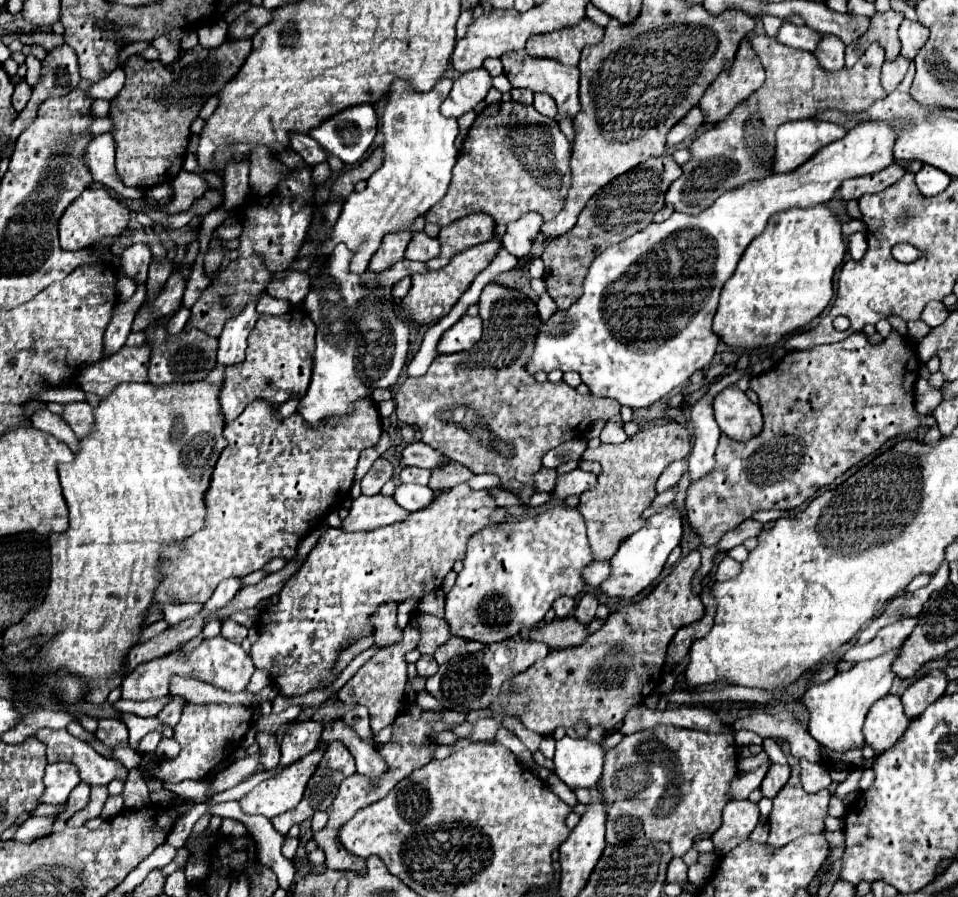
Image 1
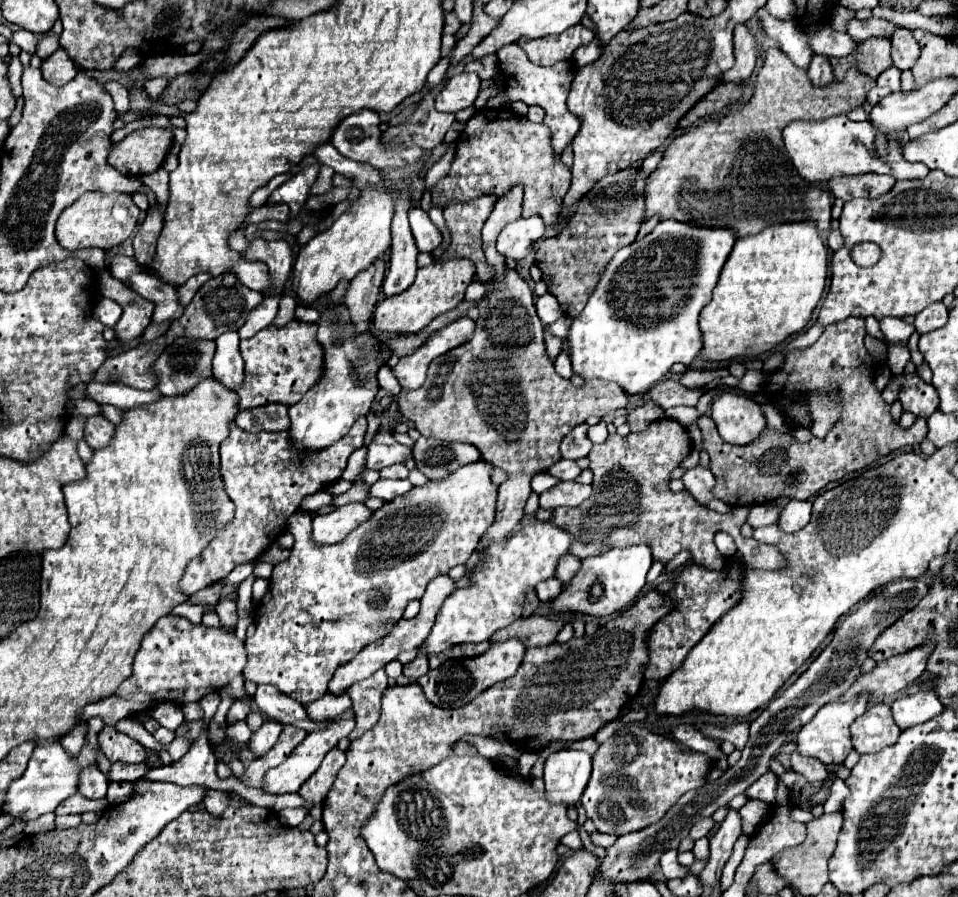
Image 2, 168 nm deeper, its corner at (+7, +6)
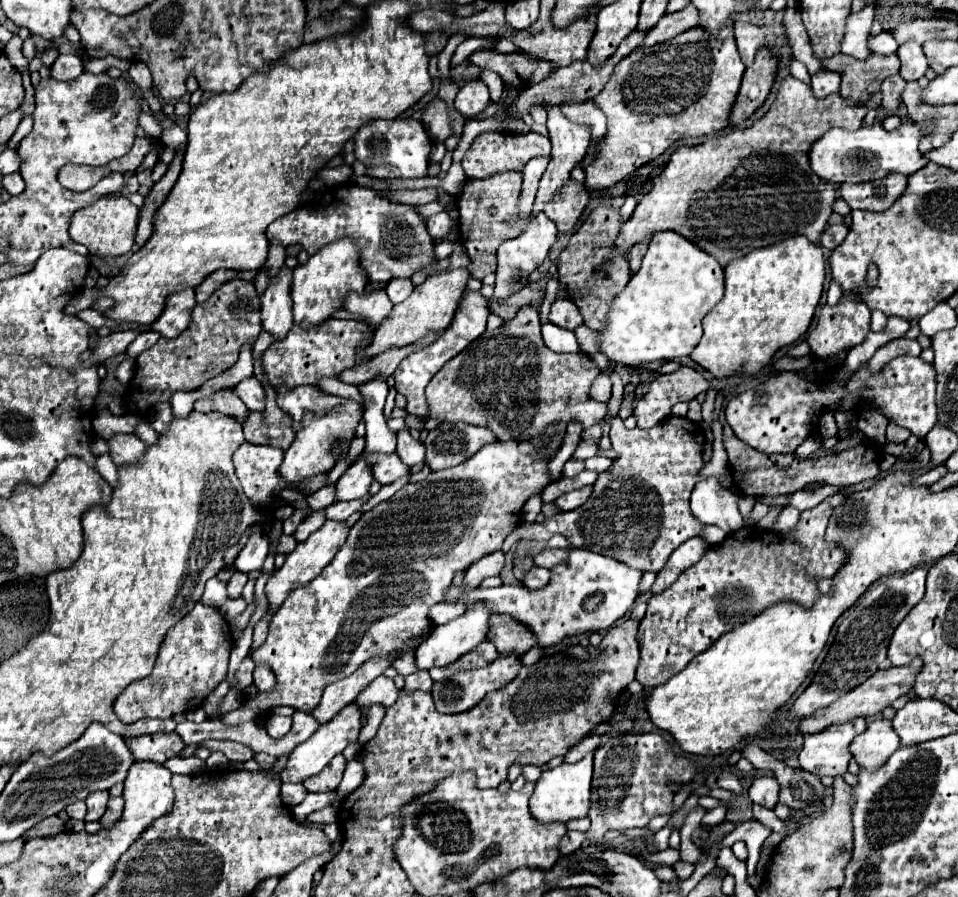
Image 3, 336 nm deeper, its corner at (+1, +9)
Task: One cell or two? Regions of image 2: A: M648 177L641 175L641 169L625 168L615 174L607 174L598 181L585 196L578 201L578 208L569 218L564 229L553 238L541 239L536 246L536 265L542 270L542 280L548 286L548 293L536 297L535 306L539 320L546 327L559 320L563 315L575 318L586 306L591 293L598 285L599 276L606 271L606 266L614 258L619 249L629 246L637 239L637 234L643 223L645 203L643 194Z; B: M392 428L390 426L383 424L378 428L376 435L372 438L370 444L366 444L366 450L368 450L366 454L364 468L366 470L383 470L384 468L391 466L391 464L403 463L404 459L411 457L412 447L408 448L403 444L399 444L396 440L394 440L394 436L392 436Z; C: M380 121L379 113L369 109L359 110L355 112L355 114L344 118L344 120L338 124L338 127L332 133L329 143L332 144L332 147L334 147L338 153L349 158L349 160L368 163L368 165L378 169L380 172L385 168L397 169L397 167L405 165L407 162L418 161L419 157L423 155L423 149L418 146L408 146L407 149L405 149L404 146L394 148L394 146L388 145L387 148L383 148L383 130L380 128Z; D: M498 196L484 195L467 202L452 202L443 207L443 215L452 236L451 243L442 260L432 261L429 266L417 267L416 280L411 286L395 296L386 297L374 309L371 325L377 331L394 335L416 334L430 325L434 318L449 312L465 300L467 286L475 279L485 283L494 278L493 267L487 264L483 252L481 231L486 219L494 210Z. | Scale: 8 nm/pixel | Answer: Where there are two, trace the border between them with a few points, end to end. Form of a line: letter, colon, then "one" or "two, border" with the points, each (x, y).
A: two, border (548, 291), (559, 303), (559, 308), (564, 314)
B: one
C: one
D: two, border (442, 260), (466, 257), (474, 264), (475, 278)

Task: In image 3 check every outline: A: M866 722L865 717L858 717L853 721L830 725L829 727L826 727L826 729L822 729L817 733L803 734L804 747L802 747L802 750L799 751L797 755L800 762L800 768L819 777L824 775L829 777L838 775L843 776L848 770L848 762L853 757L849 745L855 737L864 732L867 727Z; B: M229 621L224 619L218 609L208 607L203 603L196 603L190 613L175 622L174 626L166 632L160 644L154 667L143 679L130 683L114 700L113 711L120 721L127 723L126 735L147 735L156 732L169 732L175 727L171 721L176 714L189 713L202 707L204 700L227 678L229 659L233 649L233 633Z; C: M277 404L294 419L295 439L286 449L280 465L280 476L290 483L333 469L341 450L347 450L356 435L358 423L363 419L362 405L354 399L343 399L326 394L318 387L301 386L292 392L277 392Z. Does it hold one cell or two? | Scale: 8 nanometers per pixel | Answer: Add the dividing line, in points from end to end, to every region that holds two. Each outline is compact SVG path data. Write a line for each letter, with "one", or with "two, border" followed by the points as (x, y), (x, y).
A: one
B: two, border (170, 720), (144, 717), (128, 725)
C: two, border (343, 400), (321, 413), (307, 411), (302, 416), (300, 426), (296, 431)

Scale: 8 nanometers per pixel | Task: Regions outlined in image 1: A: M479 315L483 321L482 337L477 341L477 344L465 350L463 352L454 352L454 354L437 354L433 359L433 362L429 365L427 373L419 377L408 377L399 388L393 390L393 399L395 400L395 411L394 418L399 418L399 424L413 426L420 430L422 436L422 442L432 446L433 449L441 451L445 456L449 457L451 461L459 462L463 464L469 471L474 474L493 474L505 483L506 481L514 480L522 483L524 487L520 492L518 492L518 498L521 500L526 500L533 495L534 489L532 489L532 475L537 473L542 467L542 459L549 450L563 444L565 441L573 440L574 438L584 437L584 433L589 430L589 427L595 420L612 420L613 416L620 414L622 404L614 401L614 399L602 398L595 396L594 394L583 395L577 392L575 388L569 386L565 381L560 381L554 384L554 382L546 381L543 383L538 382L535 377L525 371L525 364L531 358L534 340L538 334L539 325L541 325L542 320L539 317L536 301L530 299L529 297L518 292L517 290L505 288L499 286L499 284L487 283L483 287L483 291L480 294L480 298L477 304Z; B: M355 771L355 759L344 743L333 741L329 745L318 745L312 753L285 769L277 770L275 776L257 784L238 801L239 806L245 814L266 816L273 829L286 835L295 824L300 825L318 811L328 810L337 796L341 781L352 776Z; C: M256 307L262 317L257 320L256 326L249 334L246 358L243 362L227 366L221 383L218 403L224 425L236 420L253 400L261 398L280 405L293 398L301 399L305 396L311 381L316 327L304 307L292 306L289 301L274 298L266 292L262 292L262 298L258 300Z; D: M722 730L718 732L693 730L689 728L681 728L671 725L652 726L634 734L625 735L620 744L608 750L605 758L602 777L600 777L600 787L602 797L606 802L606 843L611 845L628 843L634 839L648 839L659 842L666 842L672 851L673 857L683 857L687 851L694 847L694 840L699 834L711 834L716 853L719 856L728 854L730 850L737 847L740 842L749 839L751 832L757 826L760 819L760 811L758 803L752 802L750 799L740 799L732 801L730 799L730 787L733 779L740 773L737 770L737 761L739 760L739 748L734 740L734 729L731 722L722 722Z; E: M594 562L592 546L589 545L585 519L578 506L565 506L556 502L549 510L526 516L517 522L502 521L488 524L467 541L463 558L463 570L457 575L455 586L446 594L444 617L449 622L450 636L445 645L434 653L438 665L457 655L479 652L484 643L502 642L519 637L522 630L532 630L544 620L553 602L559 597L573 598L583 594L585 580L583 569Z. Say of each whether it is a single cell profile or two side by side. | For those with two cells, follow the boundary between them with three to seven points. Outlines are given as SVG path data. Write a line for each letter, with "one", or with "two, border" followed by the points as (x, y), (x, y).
A: one
B: two, border (326, 745), (320, 762), (307, 781), (301, 799), (291, 809), (270, 819)
C: two, border (293, 306), (279, 315), (262, 315)
D: two, border (731, 800), (722, 808), (721, 823), (711, 834)
E: two, border (452, 635), (468, 639), (483, 643)

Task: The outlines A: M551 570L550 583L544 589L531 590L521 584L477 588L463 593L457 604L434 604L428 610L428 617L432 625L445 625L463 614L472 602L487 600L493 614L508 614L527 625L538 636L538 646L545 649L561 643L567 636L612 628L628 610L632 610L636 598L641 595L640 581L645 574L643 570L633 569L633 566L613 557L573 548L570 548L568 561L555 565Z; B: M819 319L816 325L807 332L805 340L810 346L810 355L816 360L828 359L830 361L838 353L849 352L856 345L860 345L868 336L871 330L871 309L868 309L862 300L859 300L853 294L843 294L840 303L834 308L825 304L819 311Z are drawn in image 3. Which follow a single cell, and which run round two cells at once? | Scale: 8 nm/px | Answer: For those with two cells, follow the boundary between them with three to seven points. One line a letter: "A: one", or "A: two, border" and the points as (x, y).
A: one
B: one

